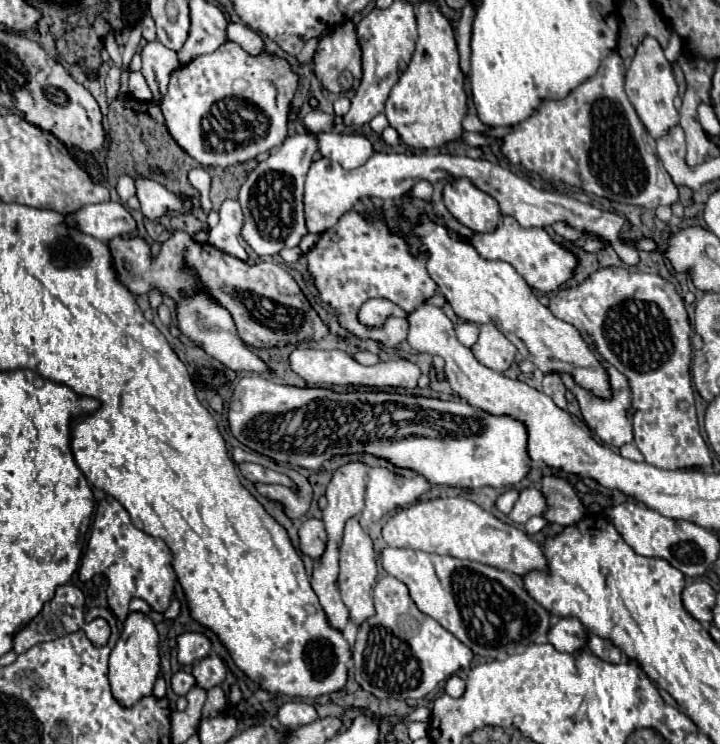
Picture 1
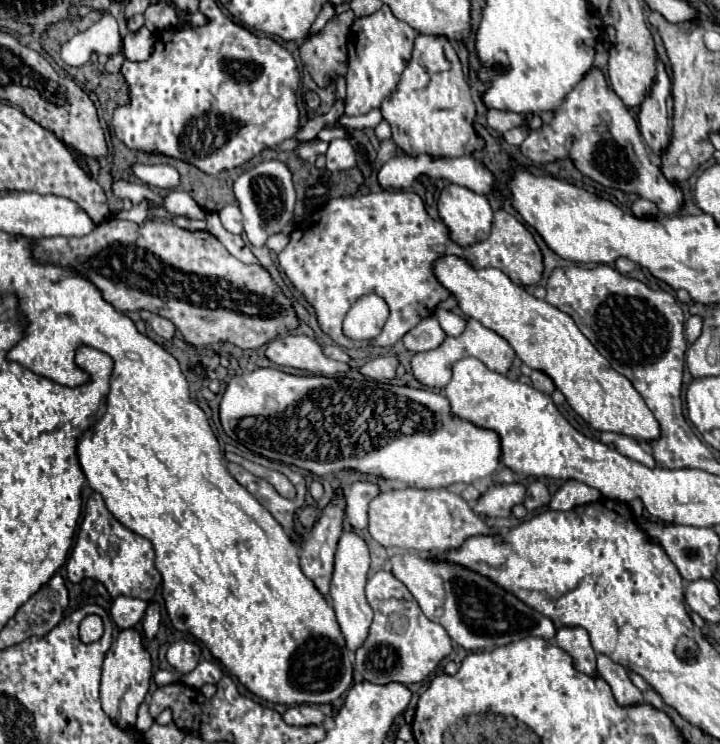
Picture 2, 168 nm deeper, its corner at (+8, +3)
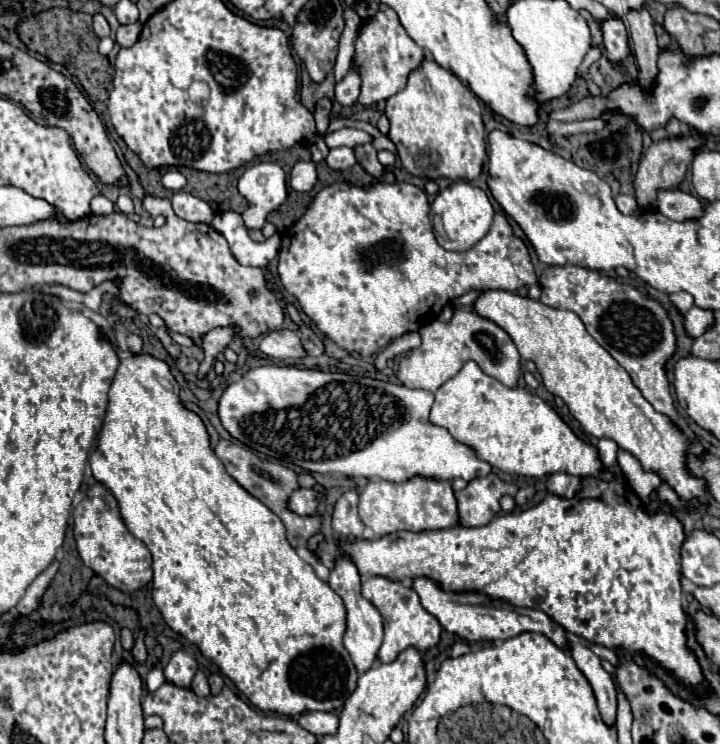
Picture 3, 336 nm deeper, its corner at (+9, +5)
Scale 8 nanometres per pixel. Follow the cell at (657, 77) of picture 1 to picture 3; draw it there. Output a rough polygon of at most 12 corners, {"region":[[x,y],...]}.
{"region":[[614,13],[600,21],[610,63],[630,57],[630,39]]}

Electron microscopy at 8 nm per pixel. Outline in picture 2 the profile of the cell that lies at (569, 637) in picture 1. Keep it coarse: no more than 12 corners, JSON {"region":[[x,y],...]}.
{"region":[[561,627],[555,641],[575,669],[597,677],[595,651],[581,627]]}

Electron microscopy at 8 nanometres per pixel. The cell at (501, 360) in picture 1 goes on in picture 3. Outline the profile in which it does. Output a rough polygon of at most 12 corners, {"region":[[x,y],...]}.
{"region":[[474,311],[420,329],[398,377],[434,393],[468,359],[508,387],[520,353]]}

